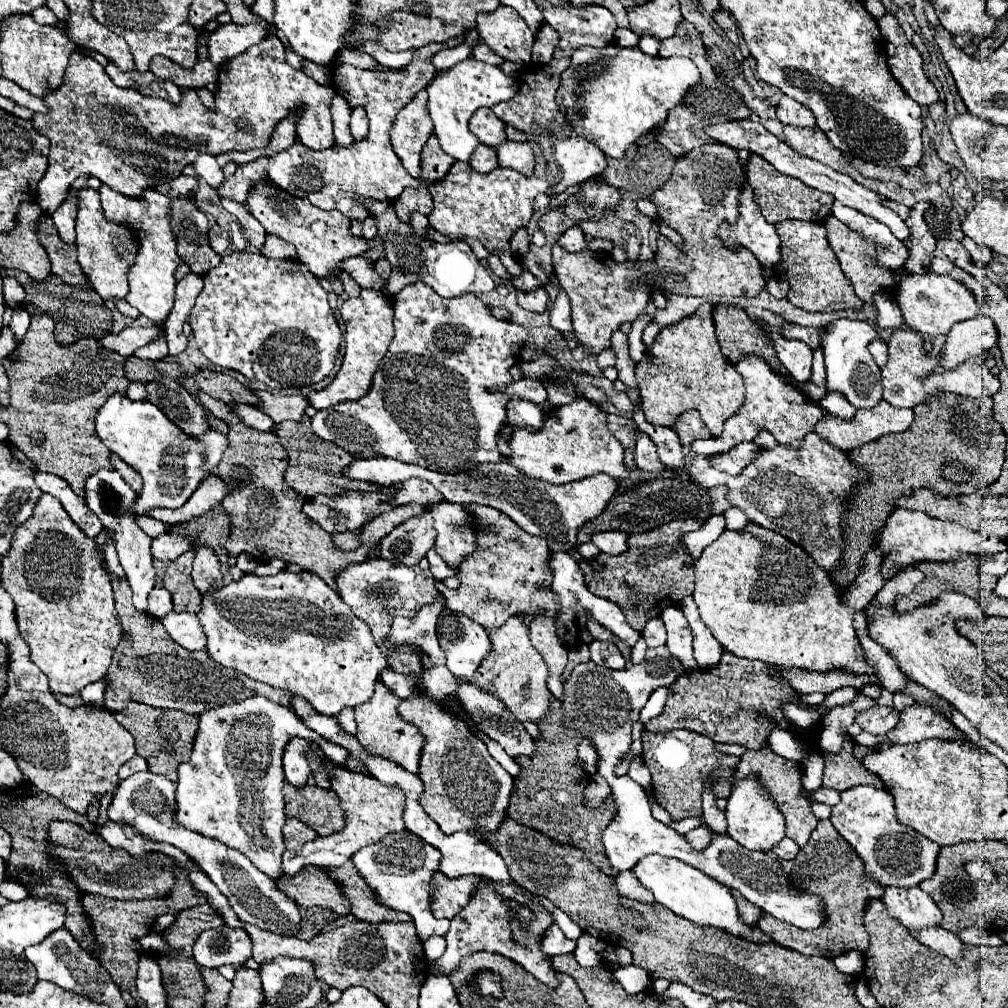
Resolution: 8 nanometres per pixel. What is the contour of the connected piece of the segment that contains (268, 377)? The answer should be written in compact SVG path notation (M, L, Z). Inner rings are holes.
M234 251L222 257L220 265L204 275L204 289L198 295L188 323L198 349L218 367L234 369L270 389L304 387L322 381L332 369L340 349L342 331L330 309L328 295L318 279L296 259L270 259L262 253Z

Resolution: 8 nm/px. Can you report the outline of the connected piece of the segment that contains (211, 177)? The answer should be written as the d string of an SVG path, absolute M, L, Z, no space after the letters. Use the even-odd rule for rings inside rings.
M207 153L199 155L193 163L196 174L203 178L213 189L217 189L223 178L223 170L219 167L216 157Z

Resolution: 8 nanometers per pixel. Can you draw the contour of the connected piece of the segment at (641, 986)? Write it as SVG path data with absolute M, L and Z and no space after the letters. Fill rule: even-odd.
M636 965L618 967L618 969L614 971L614 975L616 975L616 979L622 983L622 987L624 987L628 993L632 993L632 995L646 991L646 989L650 987L650 983L652 983L650 975L648 975L646 971L642 971L640 967L636 967Z

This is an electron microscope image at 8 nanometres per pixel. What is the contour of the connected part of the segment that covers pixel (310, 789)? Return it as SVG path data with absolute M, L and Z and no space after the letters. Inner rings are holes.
M284 781L284 799L286 799L286 815L302 819L318 835L332 835L332 833L336 833L336 831L340 831L344 827L344 821L342 821L344 813L340 809L338 795L332 789L324 791L322 787L308 785L308 783L304 787L292 787L288 781Z

